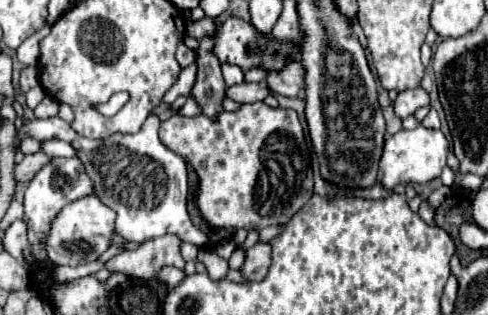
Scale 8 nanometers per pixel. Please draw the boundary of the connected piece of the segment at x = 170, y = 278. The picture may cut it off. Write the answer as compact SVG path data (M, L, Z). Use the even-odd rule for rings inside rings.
M165 267L159 271L159 279L165 281L169 287L179 285L179 281L183 281L183 277L185 277L185 271L177 269L177 267Z

